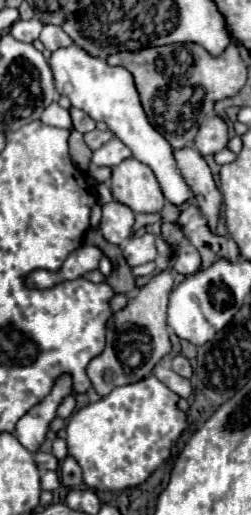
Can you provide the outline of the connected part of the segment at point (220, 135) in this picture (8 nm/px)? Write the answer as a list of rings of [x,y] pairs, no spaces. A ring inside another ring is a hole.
[[[213,116],[213,118],[209,118],[207,122],[203,122],[199,126],[199,132],[195,136],[193,146],[203,156],[209,156],[209,154],[221,152],[227,146],[227,140],[229,140],[229,136],[227,136],[227,124],[221,118]]]

